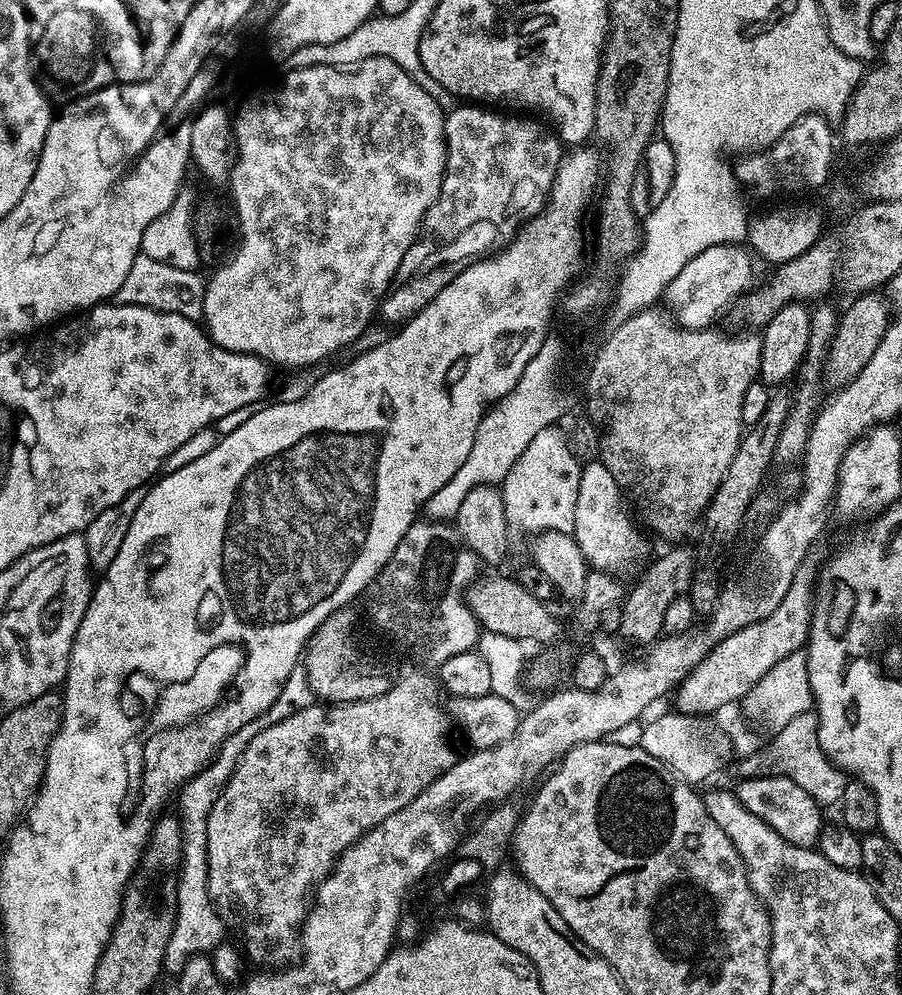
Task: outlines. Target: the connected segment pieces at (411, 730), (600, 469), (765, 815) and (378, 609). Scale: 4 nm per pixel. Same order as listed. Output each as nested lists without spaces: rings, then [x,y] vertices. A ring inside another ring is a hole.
[[[404,676],[400,681],[393,683],[386,690],[386,694],[378,694],[378,698],[370,698],[369,700],[359,700],[358,702],[346,702],[345,704],[329,704],[327,702],[317,702],[311,704],[306,710],[298,710],[298,714],[290,714],[290,718],[282,718],[282,722],[274,722],[274,726],[266,726],[266,730],[262,730],[258,734],[254,734],[254,738],[250,738],[250,742],[246,746],[246,750],[242,750],[242,758],[238,758],[238,766],[234,766],[234,770],[230,774],[230,778],[226,782],[226,786],[222,790],[222,794],[218,798],[218,802],[214,802],[214,806],[208,815],[208,825],[206,826],[206,838],[208,839],[208,889],[210,890],[210,898],[212,904],[216,908],[216,912],[222,918],[222,922],[229,929],[232,928],[238,935],[244,939],[242,943],[243,951],[256,964],[261,964],[264,970],[284,970],[289,966],[297,963],[298,957],[302,952],[302,929],[305,920],[308,919],[310,911],[310,897],[316,892],[321,881],[327,878],[329,872],[336,866],[337,860],[351,847],[352,844],[358,843],[374,826],[378,826],[382,822],[386,822],[386,818],[390,818],[390,814],[394,814],[398,810],[402,810],[414,798],[418,798],[418,794],[422,794],[422,790],[426,790],[426,786],[430,786],[439,778],[442,772],[450,770],[450,766],[456,763],[458,752],[452,749],[452,744],[448,741],[448,728],[450,729],[450,718],[448,714],[440,707],[436,706],[436,700],[432,697],[432,688],[428,685],[428,680],[424,676]]]
[[[592,458],[580,469],[578,482],[578,502],[574,502],[574,526],[571,535],[575,536],[582,554],[589,565],[596,570],[620,570],[624,563],[636,552],[640,544],[640,536],[628,517],[630,513],[626,497],[620,491],[618,482],[614,482],[614,474],[606,470],[599,458]]]
[[[757,774],[753,777],[745,777],[741,779],[741,783],[734,788],[739,801],[756,817],[760,817],[770,826],[772,830],[780,834],[782,838],[790,842],[794,846],[802,846],[803,848],[813,849],[820,839],[820,835],[824,829],[824,821],[822,822],[823,809],[802,786],[794,782],[793,779],[785,776],[777,776],[775,774]]]
[[[431,518],[417,519],[410,530],[406,530],[402,542],[398,542],[394,554],[386,566],[382,566],[362,596],[364,612],[368,615],[369,622],[398,651],[405,652],[414,663],[421,664],[424,668],[439,669],[447,659],[473,651],[480,641],[482,627],[468,605],[466,593],[469,585],[477,579],[476,571],[482,568],[482,561],[479,556],[468,560],[468,556],[464,556],[464,547],[460,533],[451,523]]]

